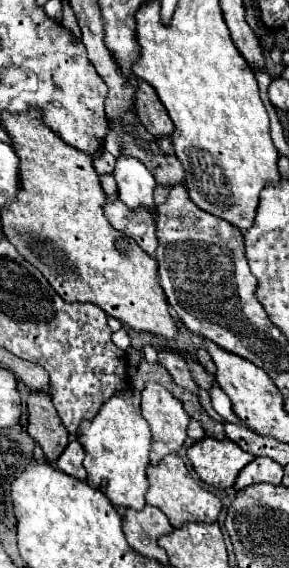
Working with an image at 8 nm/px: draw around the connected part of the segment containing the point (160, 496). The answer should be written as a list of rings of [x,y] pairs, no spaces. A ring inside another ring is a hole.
[[[178,454],[166,456],[158,466],[150,466],[146,474],[148,474],[148,482],[150,482],[146,502],[150,506],[160,508],[168,516],[168,520],[174,528],[178,528],[186,522],[208,522],[210,524],[210,522],[218,520],[218,516],[222,512],[222,500],[216,494],[202,488],[194,478],[190,478],[188,468],[184,466],[184,462]]]

